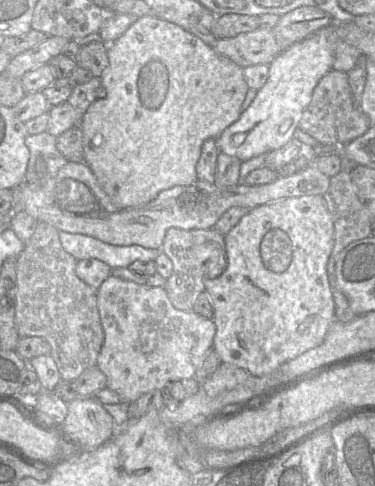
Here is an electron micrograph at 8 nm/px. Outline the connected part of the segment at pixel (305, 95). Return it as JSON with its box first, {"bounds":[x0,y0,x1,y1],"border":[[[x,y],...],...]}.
{"bounds":[215,23,336,162],"border":[[[334,23],[322,28],[312,36],[282,51],[272,60],[269,64],[268,79],[264,86],[257,91],[253,102],[242,112],[236,122],[227,127],[221,135],[215,139],[220,153],[237,157],[244,162],[255,156],[268,154],[269,152],[277,150],[294,138],[294,133],[296,129],[299,128],[302,114],[311,102],[314,88],[320,79],[327,72],[332,70],[335,40],[335,34],[332,33],[332,31],[335,28],[336,24]]]}

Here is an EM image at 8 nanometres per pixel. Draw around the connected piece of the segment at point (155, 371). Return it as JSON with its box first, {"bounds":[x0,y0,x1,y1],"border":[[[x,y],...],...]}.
{"bounds":[96,275,216,403],"border":[[[110,275],[97,290],[97,306],[104,342],[96,366],[105,374],[107,388],[116,392],[123,403],[131,403],[153,390],[164,390],[172,382],[194,378],[206,355],[213,350],[216,332],[213,320],[194,311],[176,309],[164,287],[141,285]]]}

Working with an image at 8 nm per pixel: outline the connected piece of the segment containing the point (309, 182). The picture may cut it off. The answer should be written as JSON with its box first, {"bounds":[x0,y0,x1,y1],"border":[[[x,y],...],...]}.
{"bounds":[12,162,330,250],"border":[[[67,162],[58,173],[42,185],[21,186],[12,190],[13,206],[25,210],[37,222],[54,226],[59,232],[83,234],[105,243],[117,246],[140,245],[148,249],[161,250],[166,232],[170,228],[182,230],[212,229],[220,217],[230,208],[238,206],[249,210],[257,206],[289,197],[323,195],[330,186],[330,177],[319,171],[313,164],[289,176],[278,177],[269,184],[250,186],[240,183],[234,187],[218,188],[213,183],[199,180],[189,186],[174,186],[163,190],[150,203],[137,208],[120,209],[115,206],[103,190],[92,169],[85,162]]]}

